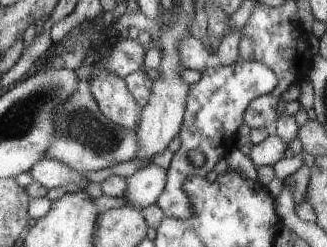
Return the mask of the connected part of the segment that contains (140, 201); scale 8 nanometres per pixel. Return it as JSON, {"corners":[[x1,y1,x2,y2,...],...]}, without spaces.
{"corners":[[148,163,127,177,127,190,123,192,130,207,142,208,144,212,154,206,166,184,166,169]]}

